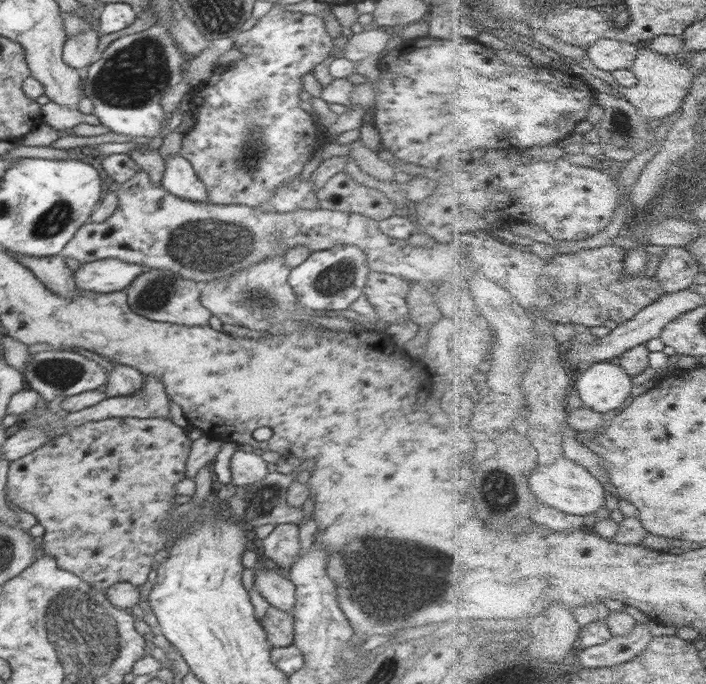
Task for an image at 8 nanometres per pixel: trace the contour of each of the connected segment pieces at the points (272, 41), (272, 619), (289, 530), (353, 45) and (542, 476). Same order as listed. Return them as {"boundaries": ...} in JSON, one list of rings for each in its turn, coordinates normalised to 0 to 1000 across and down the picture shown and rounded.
{"boundaries":[[[[390,4],[374,23],[365,28],[361,38],[357,38],[350,47],[340,47],[330,57],[331,70],[339,73],[346,85],[337,88],[330,95],[326,94],[307,101],[297,115],[272,130],[269,143],[271,149],[278,155],[278,161],[280,161],[280,173],[275,174],[273,187],[262,193],[254,225],[265,237],[269,237],[275,253],[278,253],[278,259],[283,262],[283,266],[288,266],[296,295],[305,300],[346,300],[363,304],[363,301],[380,295],[398,272],[416,265],[428,253],[431,243],[443,231],[449,219],[470,203],[462,200],[459,193],[452,189],[450,181],[448,181],[448,175],[439,167],[425,159],[425,132],[428,132],[429,113],[441,107],[448,95],[465,86],[475,77],[475,73],[472,69],[472,56],[465,50],[462,35],[455,31],[453,23],[405,15],[398,4]]],[[[384,886],[368,906],[377,920],[381,943],[385,946],[415,943],[416,908],[414,895],[402,895]]],[[[419,766],[391,768],[388,776],[374,789],[365,792],[374,800],[374,811],[402,829],[402,833],[412,833],[407,826],[422,817],[425,797],[425,775]]],[[[545,41],[521,47],[494,50],[487,73],[487,85],[494,89],[511,89],[544,75],[552,58],[552,45]]],[[[802,665],[782,681],[763,678],[751,696],[751,711],[754,711],[756,722],[762,725],[763,734],[789,743],[805,753],[844,753],[846,749],[858,741],[858,734],[861,734],[858,713],[856,713],[853,702],[839,693],[829,681],[819,678]]]]}

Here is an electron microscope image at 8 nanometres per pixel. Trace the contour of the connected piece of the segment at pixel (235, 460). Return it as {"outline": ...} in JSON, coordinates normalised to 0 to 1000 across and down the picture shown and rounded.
{"outline":[[[339,655],[326,668],[327,706],[337,711],[354,711],[377,699],[380,675],[365,662],[346,661]]]}

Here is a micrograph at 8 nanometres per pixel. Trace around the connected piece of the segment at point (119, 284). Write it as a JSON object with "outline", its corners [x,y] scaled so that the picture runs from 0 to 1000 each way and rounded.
{"outline":[[[147,377],[115,386],[103,405],[110,423],[150,430],[180,423],[208,393],[212,392],[166,377]]]}

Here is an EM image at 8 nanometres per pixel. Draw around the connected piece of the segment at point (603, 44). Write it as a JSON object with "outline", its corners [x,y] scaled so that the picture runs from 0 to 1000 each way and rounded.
{"outline":[[[851,57],[834,72],[840,94],[867,108],[880,101],[897,101],[905,82],[907,66],[871,57]]]}

